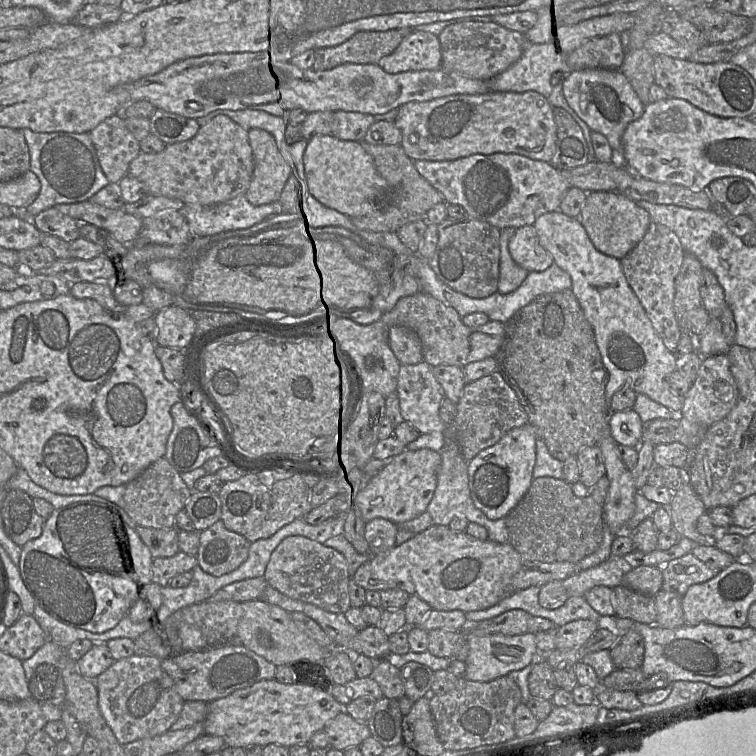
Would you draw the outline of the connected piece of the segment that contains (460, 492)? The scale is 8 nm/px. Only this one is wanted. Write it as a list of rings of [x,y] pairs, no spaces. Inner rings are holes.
[[[447,442],[441,451],[442,464],[438,470],[437,486],[433,497],[427,507],[433,524],[448,526],[455,517],[465,518],[468,522],[474,522],[483,526],[488,533],[487,539],[500,544],[508,543],[505,518],[490,520],[473,504],[469,491],[469,481],[466,460],[455,449],[456,442]]]

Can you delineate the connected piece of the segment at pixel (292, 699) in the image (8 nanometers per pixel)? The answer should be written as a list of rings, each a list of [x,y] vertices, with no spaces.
[[[275,679],[273,680],[262,680],[256,682],[255,684],[248,686],[246,688],[237,690],[227,697],[220,698],[208,703],[207,716],[204,723],[204,734],[211,736],[219,736],[225,742],[225,747],[234,747],[234,748],[246,748],[251,745],[259,745],[265,747],[268,744],[276,744],[286,748],[289,748],[294,745],[308,745],[311,737],[325,729],[327,724],[338,716],[342,712],[342,706],[334,700],[334,698],[327,692],[326,688],[318,688],[314,685],[308,683],[299,683],[299,684],[282,684]]]

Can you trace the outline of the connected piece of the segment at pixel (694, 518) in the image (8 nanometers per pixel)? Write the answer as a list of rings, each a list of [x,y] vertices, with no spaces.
[[[689,483],[673,493],[673,499],[668,506],[672,528],[681,537],[688,538],[697,544],[707,541],[697,530],[699,517],[707,512],[703,501]]]

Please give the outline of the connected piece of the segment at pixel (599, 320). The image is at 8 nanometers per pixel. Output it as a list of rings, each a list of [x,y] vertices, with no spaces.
[[[560,210],[542,214],[536,219],[533,226],[540,245],[550,253],[554,264],[570,275],[572,280],[571,291],[577,298],[586,319],[593,328],[603,364],[609,373],[606,385],[608,408],[611,407],[613,395],[621,388],[629,387],[637,394],[645,394],[671,411],[680,413],[683,406],[683,398],[680,398],[670,389],[667,377],[680,367],[681,362],[666,348],[655,331],[645,309],[626,280],[620,260],[598,251],[579,218],[569,217]]]

